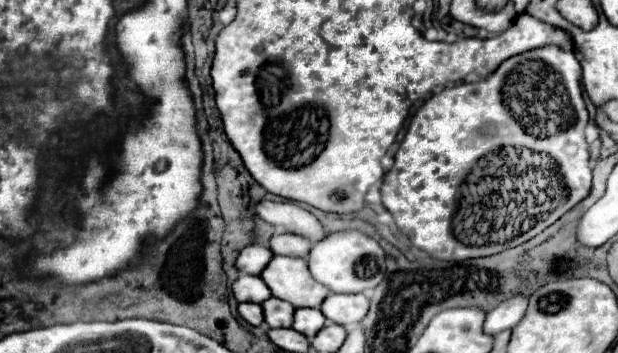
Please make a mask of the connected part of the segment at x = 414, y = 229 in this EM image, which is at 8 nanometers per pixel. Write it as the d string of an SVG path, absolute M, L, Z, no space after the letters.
M548 45L544 49L534 49L530 53L522 53L508 59L490 77L478 83L460 83L432 95L412 117L408 133L394 155L394 165L384 175L380 187L384 207L392 213L398 231L408 237L412 247L442 261L488 257L512 249L508 241L516 241L516 245L528 241L528 233L532 233L534 225L546 215L550 215L554 207L560 205L566 197L564 181L568 181L568 205L560 205L560 209L556 209L552 217L540 221L540 225L536 225L534 229L534 235L542 233L566 211L578 205L590 193L592 181L592 171L588 167L588 143L584 139L588 111L582 99L580 83L582 67L576 61L574 53L560 51L554 45Z

